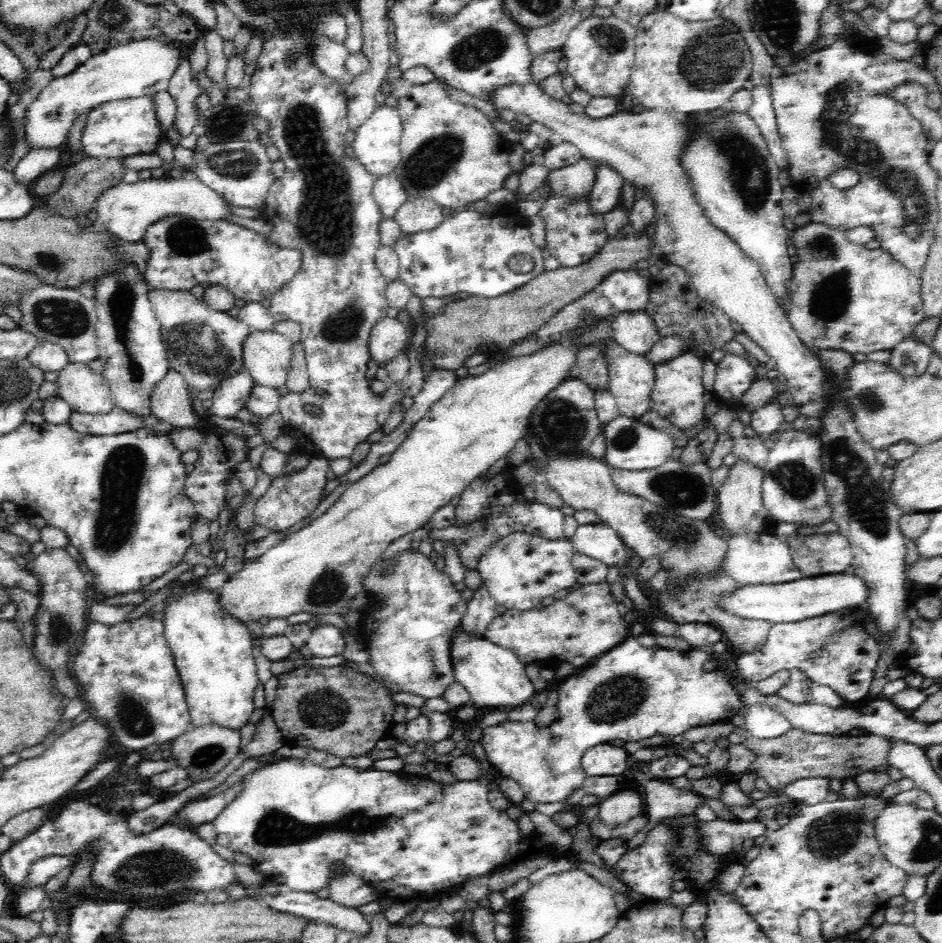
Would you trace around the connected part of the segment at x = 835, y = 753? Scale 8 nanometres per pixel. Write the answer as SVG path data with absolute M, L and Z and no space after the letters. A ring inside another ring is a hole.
M788 730L779 738L755 738L748 735L743 742L756 752L756 760L750 768L756 768L756 776L768 780L772 789L783 789L801 778L830 776L837 779L850 779L861 772L874 770L876 766L888 763L890 739L876 734L862 733L859 736L832 736L830 734L808 734L802 730Z

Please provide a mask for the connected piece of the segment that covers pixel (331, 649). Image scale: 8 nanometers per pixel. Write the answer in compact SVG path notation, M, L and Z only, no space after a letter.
M319 624L308 637L306 647L312 651L314 657L332 658L344 653L346 642L343 632L332 624Z

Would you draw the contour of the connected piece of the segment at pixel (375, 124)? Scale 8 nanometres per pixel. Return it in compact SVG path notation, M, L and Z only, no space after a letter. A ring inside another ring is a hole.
M378 105L374 113L355 132L356 139L350 144L349 152L369 174L376 178L382 177L392 173L399 166L403 126L396 107Z

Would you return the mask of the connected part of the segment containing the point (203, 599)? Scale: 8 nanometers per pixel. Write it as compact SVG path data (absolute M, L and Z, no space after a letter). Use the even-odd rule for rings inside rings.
M198 582L187 583L164 601L168 604L162 625L187 694L190 727L218 725L240 732L254 713L254 690L259 683L252 634L228 612L220 592L205 591Z

